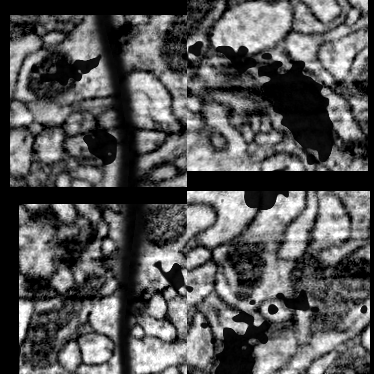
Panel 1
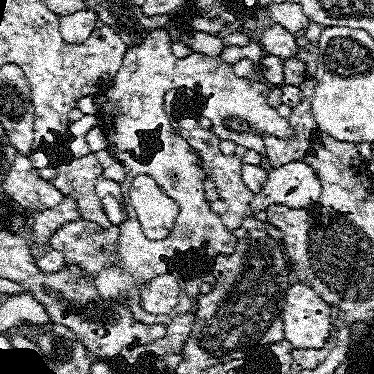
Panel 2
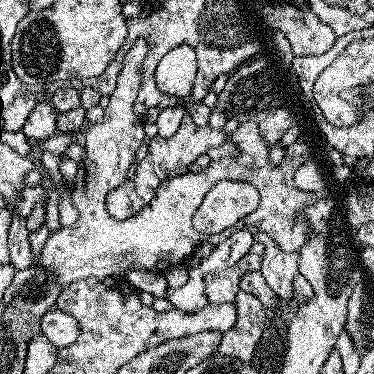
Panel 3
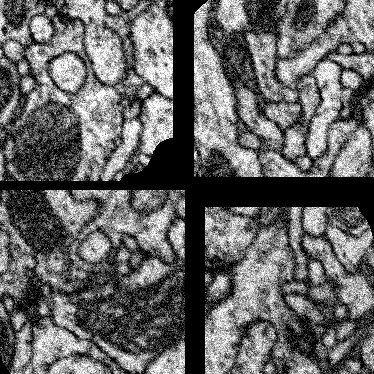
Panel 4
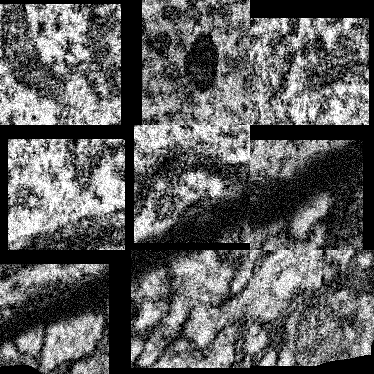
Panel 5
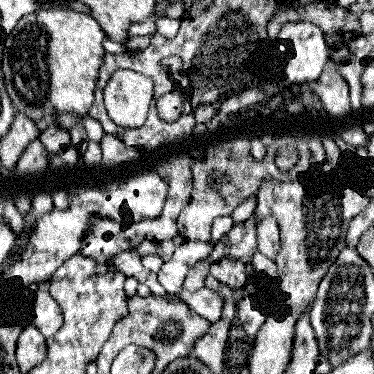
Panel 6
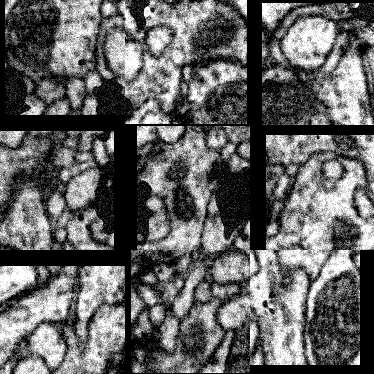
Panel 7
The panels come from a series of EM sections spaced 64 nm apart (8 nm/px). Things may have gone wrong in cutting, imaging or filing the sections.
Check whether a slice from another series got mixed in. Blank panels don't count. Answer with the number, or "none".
5

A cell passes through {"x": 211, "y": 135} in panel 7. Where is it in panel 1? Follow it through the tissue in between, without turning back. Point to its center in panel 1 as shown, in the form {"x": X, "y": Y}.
{"x": 141, "y": 100}

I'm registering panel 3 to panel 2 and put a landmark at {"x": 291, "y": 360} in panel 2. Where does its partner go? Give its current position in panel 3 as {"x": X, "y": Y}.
{"x": 303, "y": 61}

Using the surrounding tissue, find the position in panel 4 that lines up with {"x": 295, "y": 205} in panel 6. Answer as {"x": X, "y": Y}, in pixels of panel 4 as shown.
{"x": 67, "y": 218}

